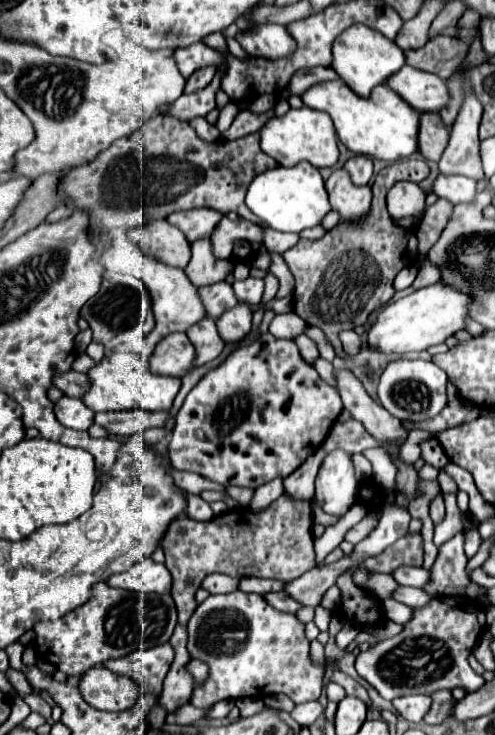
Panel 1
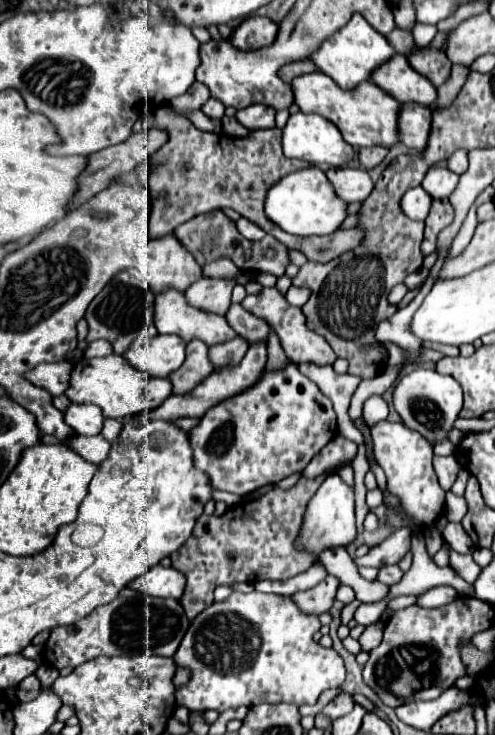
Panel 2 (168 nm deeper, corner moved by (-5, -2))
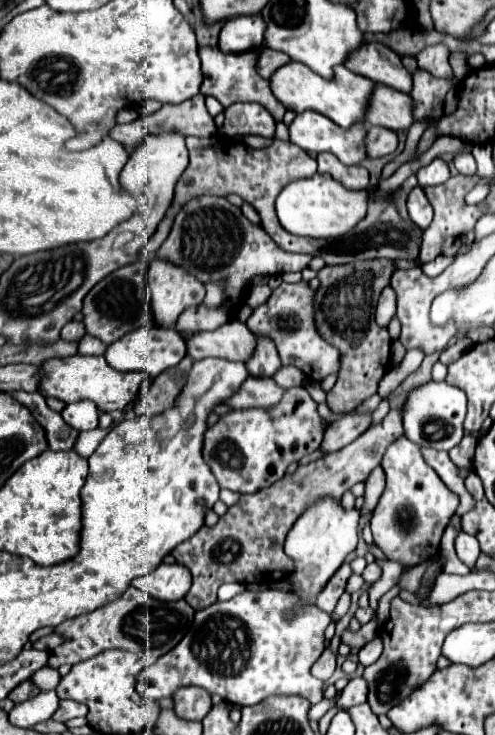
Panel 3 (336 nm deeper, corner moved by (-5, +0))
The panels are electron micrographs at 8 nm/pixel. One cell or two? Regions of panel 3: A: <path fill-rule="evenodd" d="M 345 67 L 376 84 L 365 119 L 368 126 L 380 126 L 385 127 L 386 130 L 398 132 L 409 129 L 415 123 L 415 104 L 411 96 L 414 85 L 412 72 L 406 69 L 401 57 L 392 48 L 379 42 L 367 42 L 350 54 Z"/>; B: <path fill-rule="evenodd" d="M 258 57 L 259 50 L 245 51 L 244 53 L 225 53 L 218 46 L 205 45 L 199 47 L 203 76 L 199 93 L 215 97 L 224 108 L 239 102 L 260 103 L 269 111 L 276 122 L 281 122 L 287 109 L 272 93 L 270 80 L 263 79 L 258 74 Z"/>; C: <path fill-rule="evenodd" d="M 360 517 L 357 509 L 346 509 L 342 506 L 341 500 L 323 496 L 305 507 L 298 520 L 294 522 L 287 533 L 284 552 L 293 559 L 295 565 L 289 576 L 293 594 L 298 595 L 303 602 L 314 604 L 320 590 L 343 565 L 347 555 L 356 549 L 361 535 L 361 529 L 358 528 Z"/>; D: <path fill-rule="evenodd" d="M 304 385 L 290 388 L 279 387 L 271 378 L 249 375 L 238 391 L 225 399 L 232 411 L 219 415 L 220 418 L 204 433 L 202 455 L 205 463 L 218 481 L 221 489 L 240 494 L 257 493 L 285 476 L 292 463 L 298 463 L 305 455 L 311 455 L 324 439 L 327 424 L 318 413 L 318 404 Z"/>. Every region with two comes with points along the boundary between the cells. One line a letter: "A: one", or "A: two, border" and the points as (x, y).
A: two, border (376, 84), (385, 84), (410, 94)
B: one
C: one
D: two, border (284, 388), (279, 400), (271, 406), (249, 406), (232, 410)

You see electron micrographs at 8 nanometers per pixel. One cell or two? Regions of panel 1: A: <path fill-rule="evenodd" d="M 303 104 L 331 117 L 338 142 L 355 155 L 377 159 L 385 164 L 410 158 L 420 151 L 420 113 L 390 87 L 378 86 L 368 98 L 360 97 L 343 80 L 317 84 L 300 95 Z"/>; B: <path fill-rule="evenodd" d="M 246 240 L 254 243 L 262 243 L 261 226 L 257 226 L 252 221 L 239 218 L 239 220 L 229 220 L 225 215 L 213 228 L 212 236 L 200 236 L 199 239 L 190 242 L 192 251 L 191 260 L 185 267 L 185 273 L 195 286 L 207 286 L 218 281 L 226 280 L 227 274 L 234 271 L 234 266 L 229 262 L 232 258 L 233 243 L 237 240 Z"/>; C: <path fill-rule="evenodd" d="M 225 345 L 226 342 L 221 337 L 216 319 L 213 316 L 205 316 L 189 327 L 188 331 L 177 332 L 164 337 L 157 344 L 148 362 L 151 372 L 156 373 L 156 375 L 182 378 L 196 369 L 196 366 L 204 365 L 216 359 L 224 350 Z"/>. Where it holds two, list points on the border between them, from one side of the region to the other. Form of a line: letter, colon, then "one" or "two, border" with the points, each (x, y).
A: one
B: two, border (210, 236), (213, 251), (220, 258), (228, 260)
C: two, border (186, 332), (188, 339), (195, 348), (196, 365)

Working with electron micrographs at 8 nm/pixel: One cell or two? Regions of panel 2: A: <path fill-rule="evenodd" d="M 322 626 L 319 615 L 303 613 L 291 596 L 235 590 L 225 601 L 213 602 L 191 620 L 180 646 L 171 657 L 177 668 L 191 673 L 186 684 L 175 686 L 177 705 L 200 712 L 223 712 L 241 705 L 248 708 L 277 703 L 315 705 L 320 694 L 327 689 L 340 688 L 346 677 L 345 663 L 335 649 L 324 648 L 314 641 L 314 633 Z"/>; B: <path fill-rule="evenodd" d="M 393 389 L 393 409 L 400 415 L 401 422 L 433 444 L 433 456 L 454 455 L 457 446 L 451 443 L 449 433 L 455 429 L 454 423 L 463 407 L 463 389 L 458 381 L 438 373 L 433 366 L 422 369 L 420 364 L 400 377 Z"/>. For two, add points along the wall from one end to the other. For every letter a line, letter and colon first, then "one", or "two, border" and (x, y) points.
A: one
B: one

